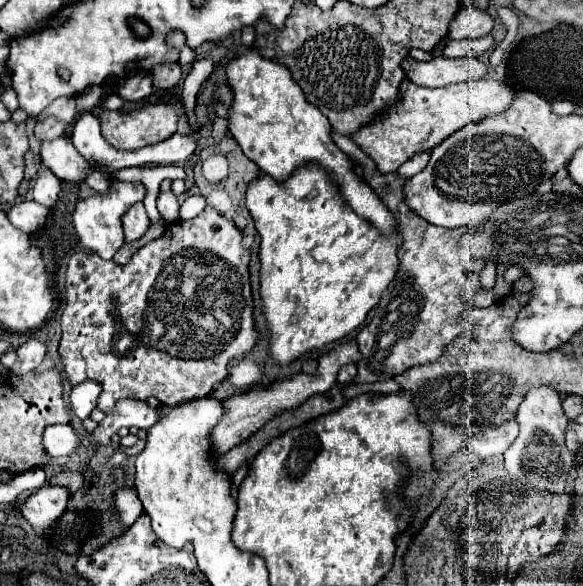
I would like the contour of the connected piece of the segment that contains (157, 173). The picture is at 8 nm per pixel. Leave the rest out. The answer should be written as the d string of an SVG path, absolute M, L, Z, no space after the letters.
M178 165L136 166L116 171L114 173L114 179L119 181L142 182L147 192L143 203L150 220L164 222L167 226L168 223L160 216L158 209L154 206L156 194L158 194L159 186L164 177L168 177L170 180L184 180L185 175L184 168Z

